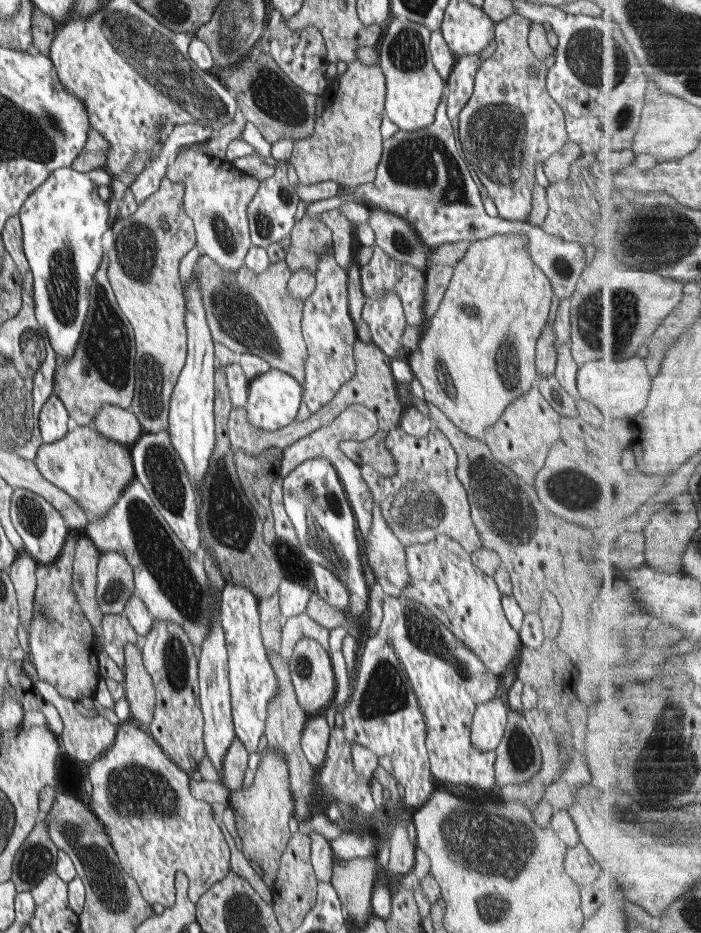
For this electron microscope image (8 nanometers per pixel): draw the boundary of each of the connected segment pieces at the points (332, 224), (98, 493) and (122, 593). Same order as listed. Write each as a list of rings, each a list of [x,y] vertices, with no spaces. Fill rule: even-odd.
[[[339,209],[325,210],[318,218],[332,231],[332,251],[338,266],[345,271],[349,270],[354,256],[352,256],[352,246],[354,246],[354,236],[352,236],[353,223],[346,218]]]
[[[78,425],[64,438],[50,444],[43,443],[34,462],[45,480],[67,492],[84,509],[87,523],[106,514],[135,478],[131,451],[122,443],[101,435],[90,425]]]
[[[102,553],[97,566],[96,598],[98,608],[103,615],[123,613],[129,598],[135,594],[133,570],[122,553]]]

